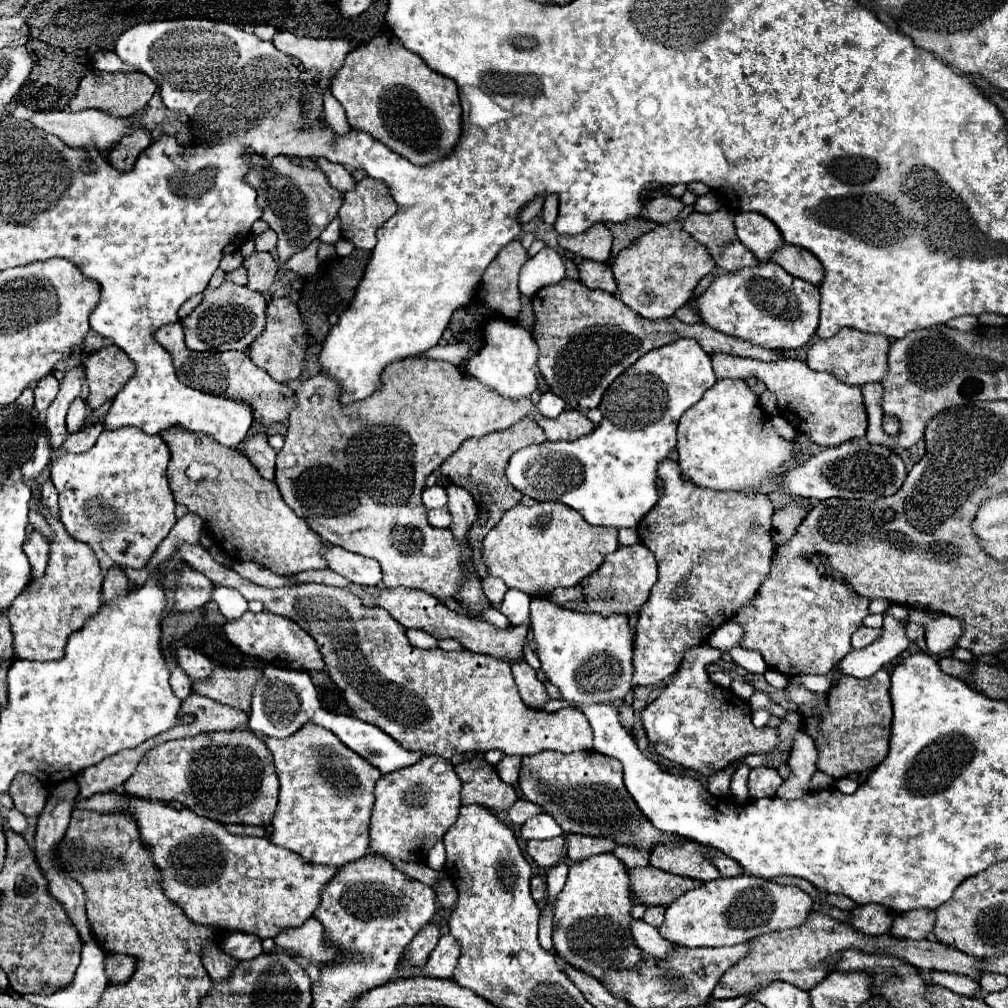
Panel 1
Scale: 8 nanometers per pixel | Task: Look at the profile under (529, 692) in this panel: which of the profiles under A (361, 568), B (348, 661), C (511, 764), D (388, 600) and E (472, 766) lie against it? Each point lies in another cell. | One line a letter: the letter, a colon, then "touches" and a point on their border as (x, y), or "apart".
A: apart
B: touches (518, 690)
C: apart
D: touches (516, 660)
E: apart

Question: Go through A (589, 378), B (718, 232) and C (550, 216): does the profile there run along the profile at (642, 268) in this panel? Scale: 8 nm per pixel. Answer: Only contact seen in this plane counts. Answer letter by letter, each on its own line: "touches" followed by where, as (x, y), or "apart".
A: touches (637, 312)
B: touches (698, 242)
C: apart

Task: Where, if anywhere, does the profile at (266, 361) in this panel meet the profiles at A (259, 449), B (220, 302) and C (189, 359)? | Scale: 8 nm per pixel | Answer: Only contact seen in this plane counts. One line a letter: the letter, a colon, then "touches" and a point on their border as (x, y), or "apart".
A: apart
B: touches (264, 326)
C: touches (266, 371)

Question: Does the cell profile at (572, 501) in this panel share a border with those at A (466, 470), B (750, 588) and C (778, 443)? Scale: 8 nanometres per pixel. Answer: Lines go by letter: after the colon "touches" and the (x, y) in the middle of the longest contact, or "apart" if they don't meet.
A: touches (509, 461)
B: touches (648, 512)
C: touches (689, 408)

